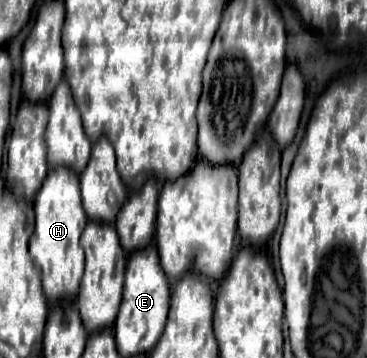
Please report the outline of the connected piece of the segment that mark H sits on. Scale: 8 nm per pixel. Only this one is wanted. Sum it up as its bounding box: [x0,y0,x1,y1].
[31,168,87,302]

